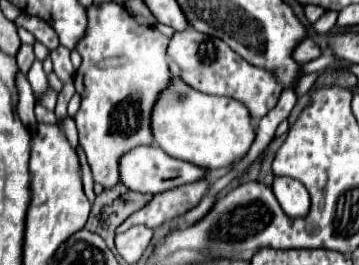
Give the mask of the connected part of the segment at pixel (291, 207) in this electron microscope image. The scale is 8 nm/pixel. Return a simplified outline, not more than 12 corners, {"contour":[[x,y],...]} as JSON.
{"contour":[[274,175],[272,191],[286,215],[310,211],[310,195],[300,181]]}

